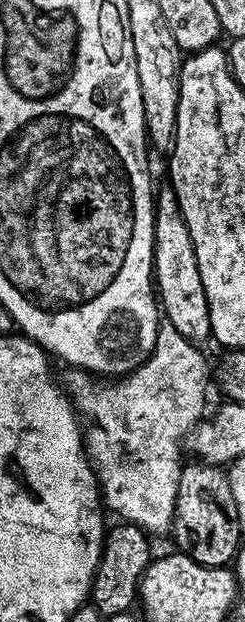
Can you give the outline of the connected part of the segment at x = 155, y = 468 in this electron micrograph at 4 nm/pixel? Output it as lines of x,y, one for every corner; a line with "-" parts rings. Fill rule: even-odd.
164,321
158,329
152,355
135,371
115,381
79,369
65,370
64,379
62,375
62,386
76,409
86,450
94,464
103,506
120,515
116,517
123,522
141,527
153,536
163,536
171,528
182,470
180,442
189,438
192,428
205,414
204,406
208,403
210,363
208,367
202,352
199,346
178,333
174,325

